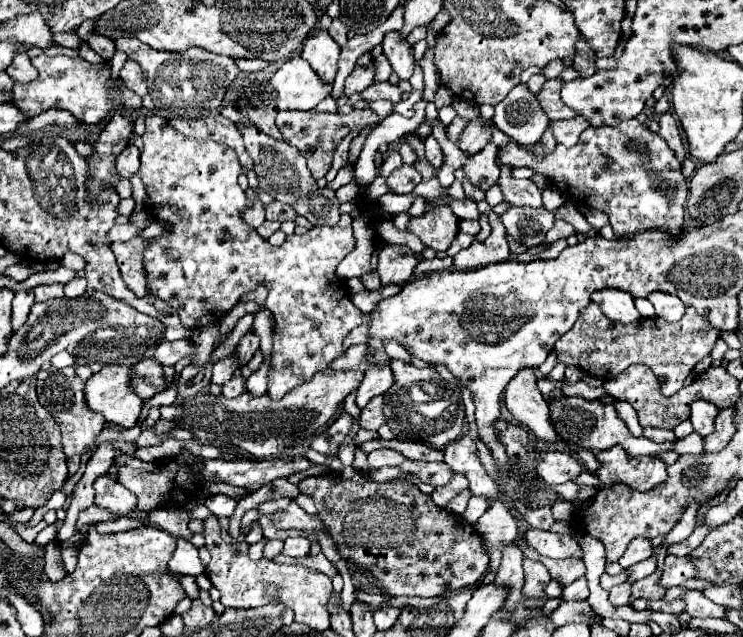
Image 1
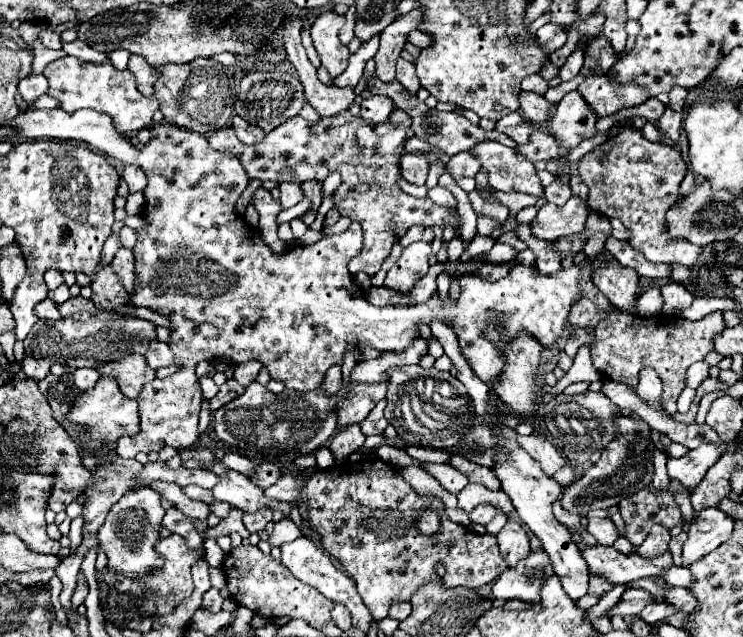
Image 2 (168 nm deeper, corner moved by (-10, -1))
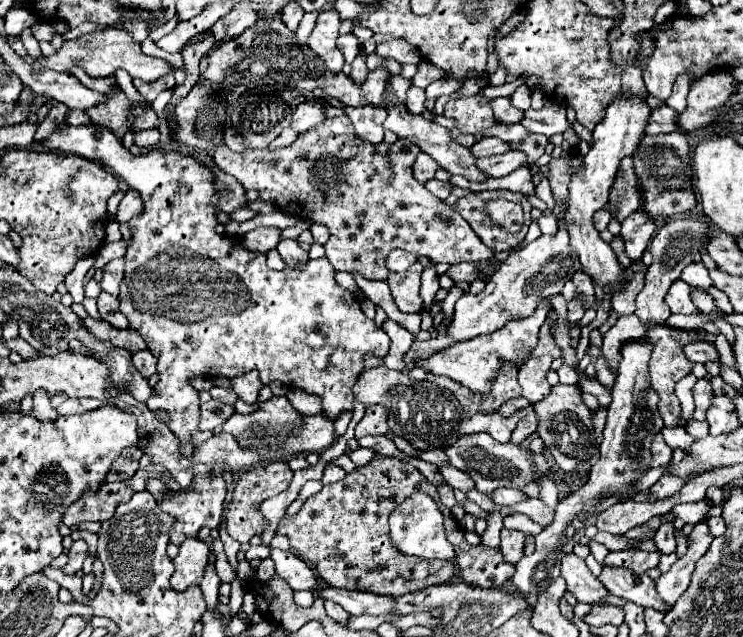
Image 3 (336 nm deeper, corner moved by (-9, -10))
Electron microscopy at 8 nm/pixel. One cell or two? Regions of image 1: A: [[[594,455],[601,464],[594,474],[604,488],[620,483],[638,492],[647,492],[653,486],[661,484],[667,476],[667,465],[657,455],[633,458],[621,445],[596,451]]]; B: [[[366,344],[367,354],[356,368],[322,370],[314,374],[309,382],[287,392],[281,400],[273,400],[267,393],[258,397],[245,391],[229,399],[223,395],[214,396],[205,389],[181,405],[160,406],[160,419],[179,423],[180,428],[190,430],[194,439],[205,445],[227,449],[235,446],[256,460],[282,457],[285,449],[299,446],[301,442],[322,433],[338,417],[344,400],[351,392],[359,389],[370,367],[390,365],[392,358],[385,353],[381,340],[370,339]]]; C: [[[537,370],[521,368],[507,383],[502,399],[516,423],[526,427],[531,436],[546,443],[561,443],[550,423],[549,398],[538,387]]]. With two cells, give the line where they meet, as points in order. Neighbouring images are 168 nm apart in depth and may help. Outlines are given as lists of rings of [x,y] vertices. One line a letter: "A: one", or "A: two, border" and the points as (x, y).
A: one
B: one
C: one

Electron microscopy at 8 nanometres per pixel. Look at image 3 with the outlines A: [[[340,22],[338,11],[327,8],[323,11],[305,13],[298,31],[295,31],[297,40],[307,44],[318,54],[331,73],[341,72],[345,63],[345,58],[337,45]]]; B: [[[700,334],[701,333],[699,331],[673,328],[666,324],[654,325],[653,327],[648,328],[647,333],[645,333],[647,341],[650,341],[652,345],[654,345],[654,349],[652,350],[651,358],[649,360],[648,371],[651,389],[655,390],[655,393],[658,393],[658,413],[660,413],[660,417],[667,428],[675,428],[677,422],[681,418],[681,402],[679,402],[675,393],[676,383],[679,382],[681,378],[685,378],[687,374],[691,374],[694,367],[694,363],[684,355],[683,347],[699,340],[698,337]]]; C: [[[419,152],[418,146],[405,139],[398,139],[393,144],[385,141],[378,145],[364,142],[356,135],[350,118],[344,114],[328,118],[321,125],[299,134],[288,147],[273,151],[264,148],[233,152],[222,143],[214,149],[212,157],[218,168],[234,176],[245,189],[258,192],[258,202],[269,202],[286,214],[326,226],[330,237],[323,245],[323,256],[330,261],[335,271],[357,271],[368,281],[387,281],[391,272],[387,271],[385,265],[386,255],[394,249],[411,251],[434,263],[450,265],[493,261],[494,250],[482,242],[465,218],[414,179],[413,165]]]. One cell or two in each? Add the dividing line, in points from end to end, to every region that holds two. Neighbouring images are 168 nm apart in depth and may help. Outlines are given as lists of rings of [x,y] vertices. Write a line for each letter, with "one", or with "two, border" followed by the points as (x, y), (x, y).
A: two, border (319, 11), (313, 28), (307, 37), (307, 43)
B: one
C: one

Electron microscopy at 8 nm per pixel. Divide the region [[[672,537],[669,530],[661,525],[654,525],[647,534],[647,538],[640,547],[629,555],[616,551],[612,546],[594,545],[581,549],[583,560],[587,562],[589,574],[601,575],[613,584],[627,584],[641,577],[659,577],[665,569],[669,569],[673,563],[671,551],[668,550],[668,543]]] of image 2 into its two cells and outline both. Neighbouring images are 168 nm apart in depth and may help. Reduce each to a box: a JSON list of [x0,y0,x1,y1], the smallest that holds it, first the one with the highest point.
[[635,525,671,559],[581,545,673,584]]

